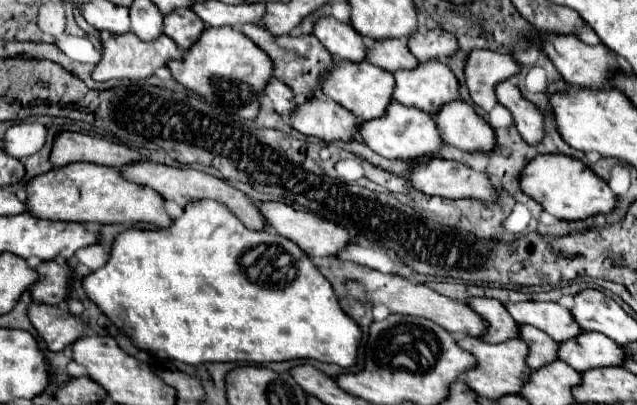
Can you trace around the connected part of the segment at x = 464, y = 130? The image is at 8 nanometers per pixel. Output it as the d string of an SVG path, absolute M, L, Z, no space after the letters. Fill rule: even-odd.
M449 102L435 112L435 124L443 134L443 142L465 152L491 152L495 148L495 132L475 114L471 104Z

